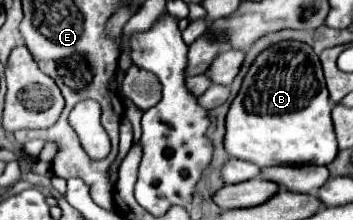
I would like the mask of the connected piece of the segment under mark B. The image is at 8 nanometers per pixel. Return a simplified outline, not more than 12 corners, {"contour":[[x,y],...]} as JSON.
{"contour":[[263,50],[225,116],[225,152],[257,164],[337,156],[319,56]]}

